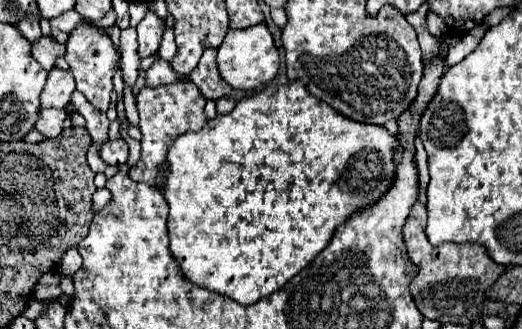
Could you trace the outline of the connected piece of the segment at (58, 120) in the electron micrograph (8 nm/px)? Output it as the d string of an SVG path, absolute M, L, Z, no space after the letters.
M39 109L39 117L35 121L35 129L47 139L59 137L63 131L63 121L67 117L65 109Z

